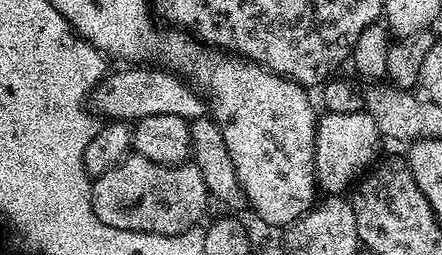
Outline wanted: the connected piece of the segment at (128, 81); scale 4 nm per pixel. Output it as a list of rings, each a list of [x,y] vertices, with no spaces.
[[[122,66],[119,72],[111,71],[88,97],[88,104],[99,117],[107,121],[133,122],[152,114],[176,114],[186,121],[198,119],[204,112],[201,95],[183,77],[157,66]]]

